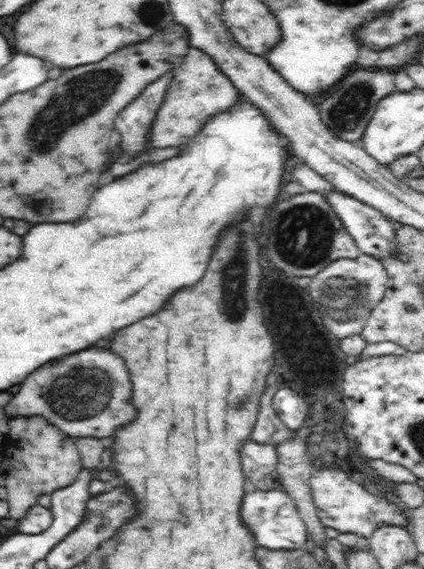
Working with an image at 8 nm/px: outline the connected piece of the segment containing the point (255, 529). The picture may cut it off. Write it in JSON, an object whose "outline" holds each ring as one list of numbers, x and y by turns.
{"outline":[[249,487,244,493,240,513,243,524,255,536,260,547,283,551,305,549,308,527,301,518,295,500,284,489,261,490]]}

